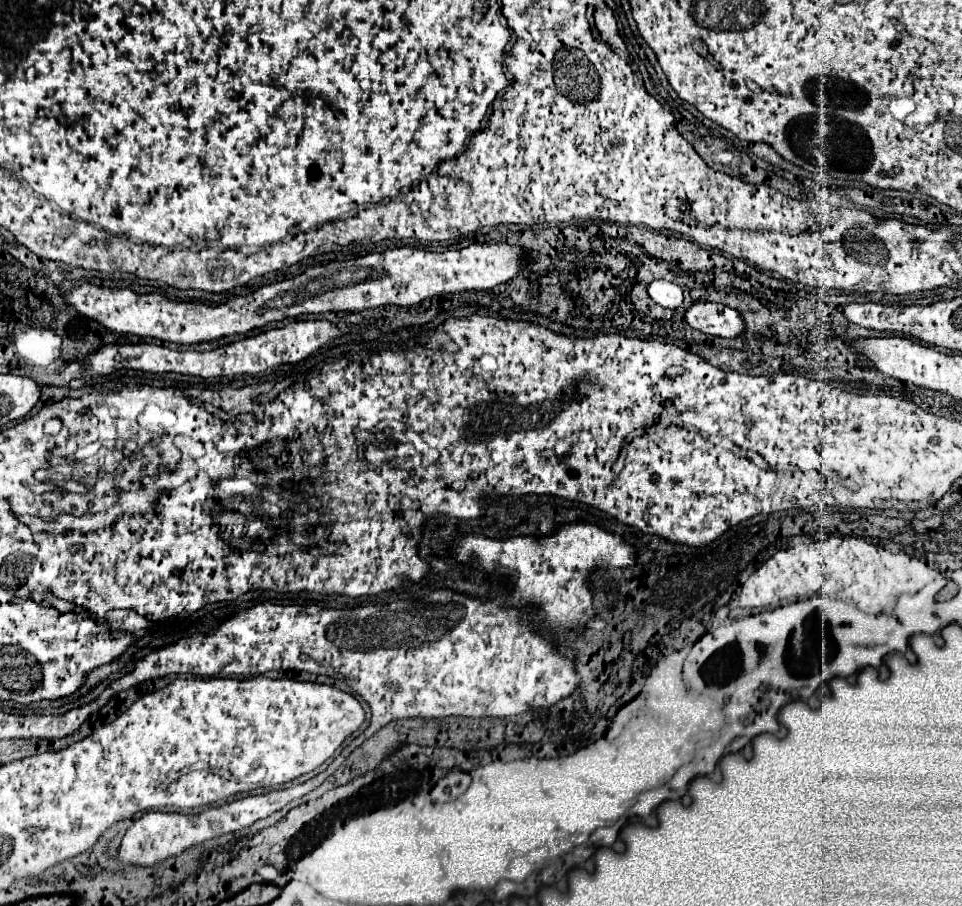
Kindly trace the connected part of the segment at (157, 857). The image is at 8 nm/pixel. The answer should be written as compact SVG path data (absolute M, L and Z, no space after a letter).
M317 778L307 780L303 784L285 788L285 790L271 790L267 794L259 794L259 796L245 796L243 800L225 804L221 808L209 808L205 812L201 812L199 816L185 816L185 814L163 814L163 812L149 812L145 814L141 820L137 820L127 834L121 840L119 846L119 864L121 866L155 866L167 858L179 856L181 852L185 852L187 848L199 846L203 842L207 842L209 838L219 838L223 834L229 832L237 832L247 828L249 824L271 816L273 812L277 812L279 808L283 808L285 804L289 804L295 798L305 796L307 792L311 792L313 788L317 788L321 782L317 782Z

